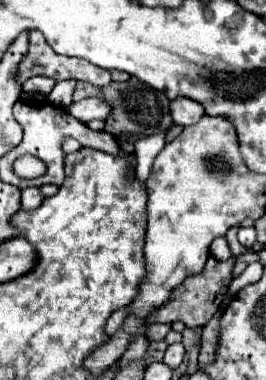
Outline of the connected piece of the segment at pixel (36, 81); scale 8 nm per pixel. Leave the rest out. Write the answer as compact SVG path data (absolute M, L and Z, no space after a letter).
M32 77L24 83L24 91L26 93L42 93L42 95L50 95L52 87L56 85L54 79L50 77Z

